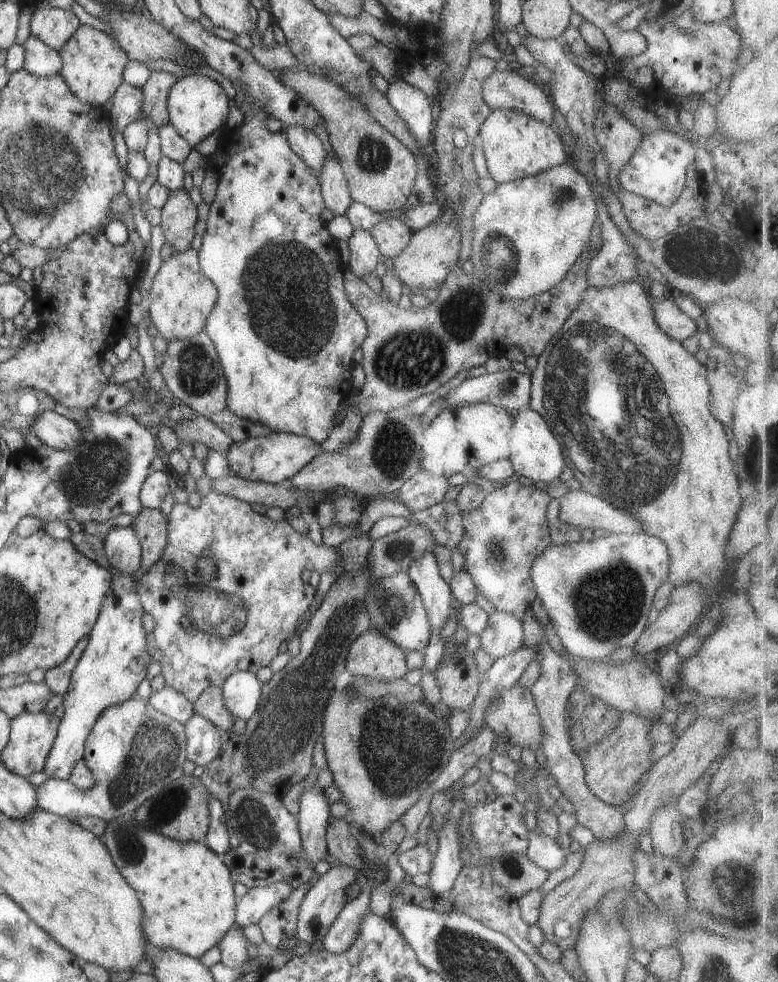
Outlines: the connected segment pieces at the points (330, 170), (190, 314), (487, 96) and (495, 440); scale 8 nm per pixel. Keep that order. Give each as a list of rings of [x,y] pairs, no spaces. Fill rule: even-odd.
[[[327,155],[318,174],[321,198],[324,208],[334,216],[343,215],[352,198],[340,162],[333,155]]]
[[[187,248],[160,262],[148,290],[150,319],[158,336],[165,340],[186,339],[204,328],[204,322],[217,296],[216,286],[201,272],[198,252]]]
[[[493,71],[482,84],[482,99],[489,108],[524,112],[551,126],[552,101],[546,89],[515,71]]]
[[[475,403],[441,409],[422,432],[420,468],[432,475],[449,477],[460,472],[471,480],[473,472],[490,462],[507,459],[513,413],[489,404]]]

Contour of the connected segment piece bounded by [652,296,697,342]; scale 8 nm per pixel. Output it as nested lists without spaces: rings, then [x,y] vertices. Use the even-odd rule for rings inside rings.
[[[669,296],[654,300],[652,313],[657,326],[676,341],[681,342],[697,333],[695,321],[685,315]]]

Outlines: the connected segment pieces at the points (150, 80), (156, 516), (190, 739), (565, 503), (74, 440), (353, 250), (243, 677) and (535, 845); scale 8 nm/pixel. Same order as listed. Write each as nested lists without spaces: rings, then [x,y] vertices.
[[[151,71],[142,89],[142,112],[156,127],[168,123],[166,100],[169,89],[178,78],[164,71]]]
[[[142,507],[132,520],[131,527],[133,528],[135,536],[140,544],[140,567],[133,574],[136,586],[140,576],[161,556],[161,553],[163,552],[167,534],[167,520],[163,518],[163,511],[164,510],[161,508],[150,509]]]
[[[193,713],[184,724],[186,759],[201,766],[213,760],[220,747],[220,733],[206,718]]]
[[[586,491],[567,492],[561,498],[558,517],[561,523],[568,523],[582,530],[584,528],[601,528],[608,533],[641,533],[640,522],[628,512],[619,510],[602,498],[589,494]]]
[[[41,408],[29,428],[43,445],[52,449],[72,451],[80,439],[78,426],[53,409],[45,411]]]
[[[365,229],[353,230],[346,240],[349,249],[347,266],[349,270],[362,280],[362,276],[374,270],[379,258],[379,249],[370,232]]]
[[[234,670],[220,686],[225,706],[237,718],[247,720],[255,712],[261,683],[250,670]]]
[[[528,831],[528,843],[524,850],[526,855],[547,872],[559,868],[568,856],[557,846],[557,843],[541,831]]]

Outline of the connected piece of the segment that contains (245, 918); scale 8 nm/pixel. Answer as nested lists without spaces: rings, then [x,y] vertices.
[[[277,881],[264,887],[248,889],[234,906],[234,922],[239,927],[257,924],[258,920],[275,904],[283,902],[292,888],[283,881]]]

